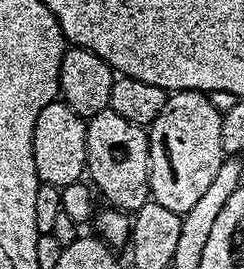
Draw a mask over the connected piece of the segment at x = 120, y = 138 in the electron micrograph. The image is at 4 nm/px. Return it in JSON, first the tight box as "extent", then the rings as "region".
{"extent":[87,108,151,215],"region":[[[111,108],[99,111],[88,118],[87,131],[87,177],[92,188],[106,197],[114,209],[124,210],[132,215],[151,199],[149,192],[149,135],[144,125],[131,123],[123,115],[115,115]]]}

